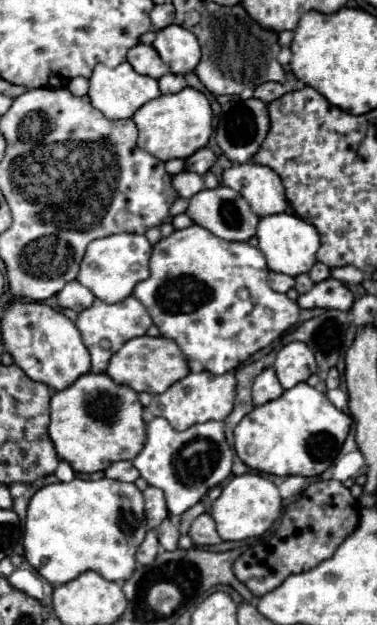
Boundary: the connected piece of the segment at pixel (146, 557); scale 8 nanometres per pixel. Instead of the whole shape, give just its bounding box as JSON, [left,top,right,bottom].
[136,530,160,566]

